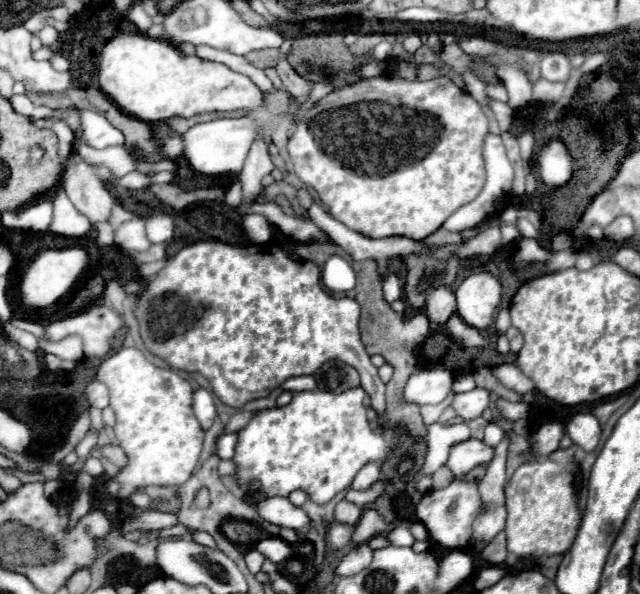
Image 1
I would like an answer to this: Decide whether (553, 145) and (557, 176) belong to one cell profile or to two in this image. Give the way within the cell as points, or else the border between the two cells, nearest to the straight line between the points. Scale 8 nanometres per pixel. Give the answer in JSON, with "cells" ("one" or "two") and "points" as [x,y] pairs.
{"cells":"one","points":[[557,161]]}

